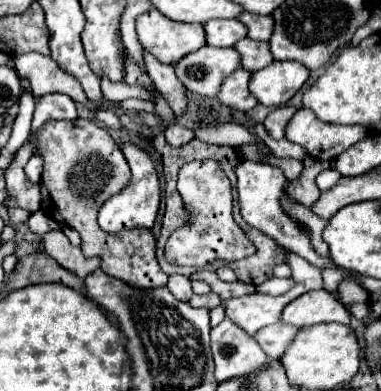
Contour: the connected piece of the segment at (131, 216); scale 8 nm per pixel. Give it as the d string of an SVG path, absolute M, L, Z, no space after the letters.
M125 139L121 143L121 151L131 167L131 179L121 193L109 197L99 209L99 225L103 231L109 231L109 233L117 233L133 227L153 227L153 221L157 217L159 203L161 203L161 185L159 185L159 175L157 175L153 157L131 139Z

